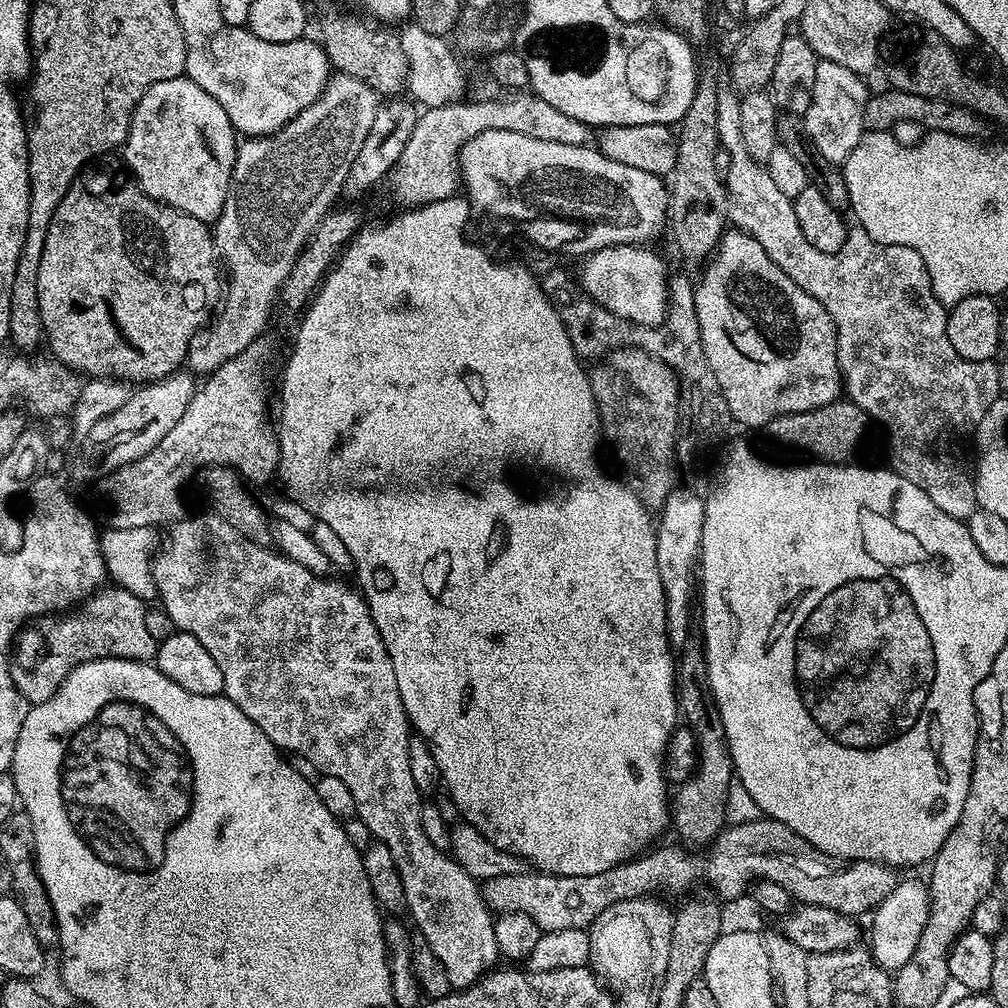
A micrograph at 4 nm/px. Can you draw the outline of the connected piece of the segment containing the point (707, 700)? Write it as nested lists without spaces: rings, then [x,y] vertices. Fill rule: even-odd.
[[[689,642],[678,652],[678,712],[694,734],[699,746],[699,758],[695,774],[683,781],[679,785],[680,790],[673,795],[672,826],[684,841],[706,846],[725,827],[727,788],[734,780],[734,769],[726,730],[712,701],[712,693],[708,691],[708,667],[704,661],[704,649],[699,643]]]

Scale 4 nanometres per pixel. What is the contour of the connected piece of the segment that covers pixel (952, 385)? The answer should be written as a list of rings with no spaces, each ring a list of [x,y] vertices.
[[[717,91],[718,138],[720,147],[728,151],[728,172],[726,168],[726,187],[728,190],[729,221],[745,236],[756,240],[766,254],[785,274],[806,294],[810,294],[830,314],[836,327],[838,338],[838,362],[842,377],[842,388],[847,399],[856,403],[873,421],[876,420],[888,431],[890,467],[902,478],[914,482],[926,494],[938,510],[946,510],[950,518],[967,521],[971,512],[975,512],[976,482],[973,473],[960,461],[960,440],[975,433],[976,427],[986,418],[986,410],[1000,395],[1000,372],[992,360],[983,360],[977,364],[962,358],[954,346],[950,346],[948,337],[949,309],[938,302],[932,289],[930,274],[922,254],[910,250],[910,246],[879,244],[856,226],[848,233],[848,240],[834,254],[814,250],[798,226],[792,201],[774,186],[767,167],[761,161],[750,158],[746,142],[742,142],[742,114],[740,96],[735,91]]]

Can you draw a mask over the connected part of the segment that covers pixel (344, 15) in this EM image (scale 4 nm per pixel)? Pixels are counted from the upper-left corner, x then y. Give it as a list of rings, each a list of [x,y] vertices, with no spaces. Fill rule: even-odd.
[[[323,12],[323,39],[320,42],[328,62],[339,75],[366,82],[366,86],[374,89],[381,98],[399,97],[408,86],[408,63],[406,54],[402,54],[400,37],[391,27],[360,16],[351,16],[348,12]]]

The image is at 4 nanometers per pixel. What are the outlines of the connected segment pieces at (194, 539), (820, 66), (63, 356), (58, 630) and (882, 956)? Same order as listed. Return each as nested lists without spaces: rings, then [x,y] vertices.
[[[189,515],[171,525],[167,529],[168,537],[165,540],[163,537],[162,547],[155,553],[152,561],[152,580],[156,583],[158,600],[164,603],[165,614],[172,619],[171,627],[194,634],[194,638],[198,638],[198,642],[206,646],[210,658],[214,658],[214,662],[218,662],[218,670],[222,670],[223,695],[232,700],[234,706],[238,706],[238,710],[242,710],[242,714],[246,714],[246,718],[250,718],[250,722],[254,722],[258,730],[266,734],[266,738],[270,738],[275,748],[280,749],[284,754],[301,756],[307,762],[313,763],[325,777],[333,776],[338,783],[344,784],[345,790],[352,795],[352,800],[356,803],[355,815],[369,827],[373,837],[379,843],[389,848],[394,858],[394,866],[397,867],[401,878],[402,889],[405,890],[407,915],[412,915],[413,922],[420,927],[420,932],[424,935],[421,936],[423,943],[428,944],[430,950],[434,950],[438,962],[442,962],[449,985],[456,990],[470,987],[493,967],[491,964],[500,956],[498,942],[494,942],[494,916],[488,905],[484,903],[477,881],[473,880],[470,874],[466,874],[466,870],[462,870],[462,866],[456,863],[447,851],[439,852],[432,845],[431,838],[424,833],[424,824],[420,821],[422,795],[416,789],[410,774],[410,754],[408,753],[410,725],[408,717],[404,715],[402,698],[398,694],[398,678],[394,678],[394,666],[390,662],[390,654],[386,654],[386,646],[374,626],[367,602],[359,591],[351,592],[346,585],[335,584],[332,578],[317,576],[279,551],[263,544],[250,542],[242,534],[238,534],[238,530],[234,530],[234,526],[230,526],[230,522],[226,522],[221,516],[207,515]]]
[[[817,59],[816,73],[814,74],[814,94],[810,98],[810,106],[802,113],[804,128],[816,147],[816,152],[824,160],[836,166],[843,165],[844,159],[858,146],[858,142],[864,137],[864,107],[870,95],[870,88],[864,85],[865,77],[854,70],[846,70],[846,66],[838,66],[838,62]]]
[[[104,162],[93,163],[81,171],[70,190],[66,190],[62,202],[58,202],[58,210],[54,210],[54,218],[48,227],[42,262],[38,266],[38,310],[42,318],[46,344],[52,347],[50,352],[53,357],[84,378],[113,377],[129,382],[164,380],[173,372],[179,372],[185,367],[188,347],[194,334],[213,319],[221,303],[222,284],[220,288],[220,276],[216,273],[216,248],[212,245],[212,236],[207,228],[209,225],[205,221],[187,216],[176,208],[169,208],[159,200],[151,200],[127,171],[119,172],[108,164],[100,163]]]
[[[101,587],[91,593],[75,610],[53,619],[56,620],[53,624],[46,625],[44,641],[37,648],[36,632],[32,626],[25,627],[17,635],[10,652],[12,684],[29,705],[46,702],[46,698],[50,698],[60,688],[60,683],[79,664],[107,656],[141,662],[151,661],[155,657],[158,640],[152,637],[148,629],[148,620],[144,617],[145,601],[125,588],[108,587]]]
[[[901,879],[886,894],[886,898],[871,913],[872,945],[870,951],[876,965],[889,974],[895,974],[906,962],[910,962],[910,954],[914,954],[914,946],[918,946],[918,938],[922,938],[922,930],[928,921],[932,909],[932,897],[927,883],[920,880]]]

